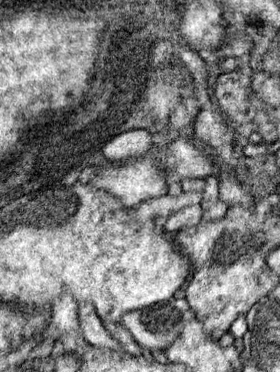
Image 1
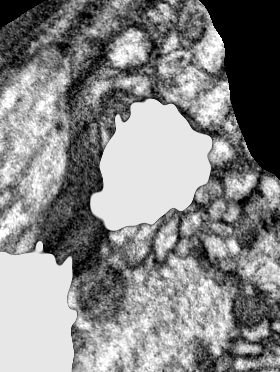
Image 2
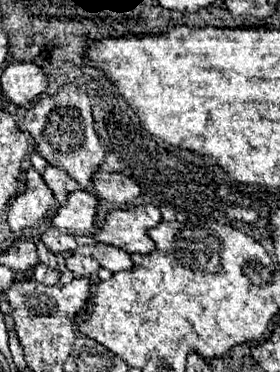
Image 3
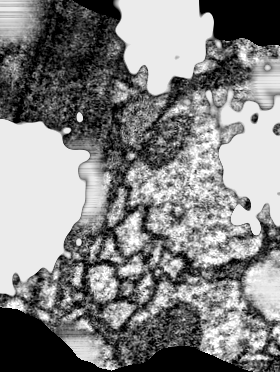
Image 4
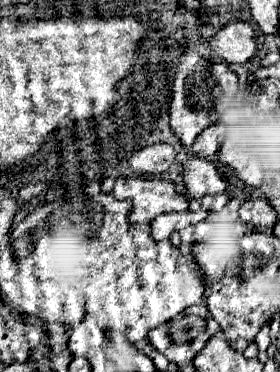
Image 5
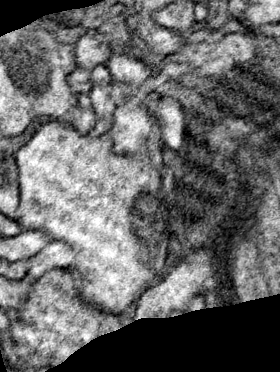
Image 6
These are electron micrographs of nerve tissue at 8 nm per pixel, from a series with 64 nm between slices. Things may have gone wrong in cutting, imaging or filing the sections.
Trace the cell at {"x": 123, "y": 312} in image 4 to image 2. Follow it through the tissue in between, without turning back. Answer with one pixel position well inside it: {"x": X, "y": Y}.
{"x": 237, "y": 186}

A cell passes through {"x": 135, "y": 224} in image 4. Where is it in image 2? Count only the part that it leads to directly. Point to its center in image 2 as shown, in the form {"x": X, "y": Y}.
{"x": 133, "y": 233}

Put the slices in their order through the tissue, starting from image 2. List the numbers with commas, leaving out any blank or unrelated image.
2, 3, 5, 1, 6, 4

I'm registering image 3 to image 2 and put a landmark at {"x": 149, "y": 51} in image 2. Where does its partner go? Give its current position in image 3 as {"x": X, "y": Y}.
{"x": 8, "y": 99}

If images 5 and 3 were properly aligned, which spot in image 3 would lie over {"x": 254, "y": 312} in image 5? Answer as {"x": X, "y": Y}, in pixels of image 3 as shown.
{"x": 27, "y": 348}

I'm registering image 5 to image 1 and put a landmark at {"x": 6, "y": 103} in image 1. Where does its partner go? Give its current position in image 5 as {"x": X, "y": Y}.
{"x": 26, "y": 107}

